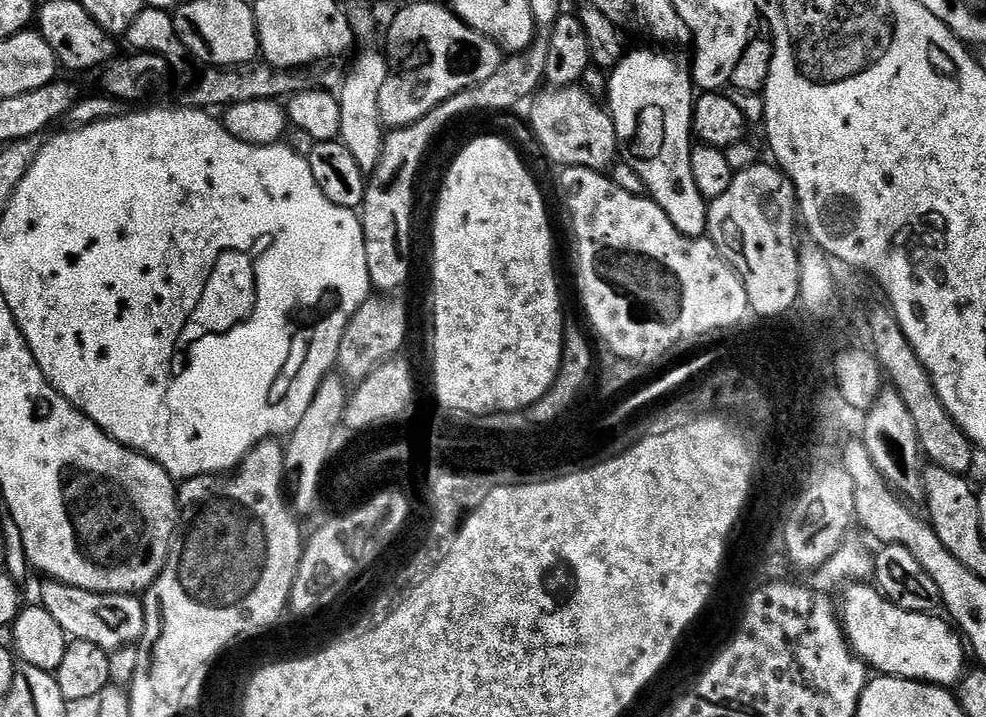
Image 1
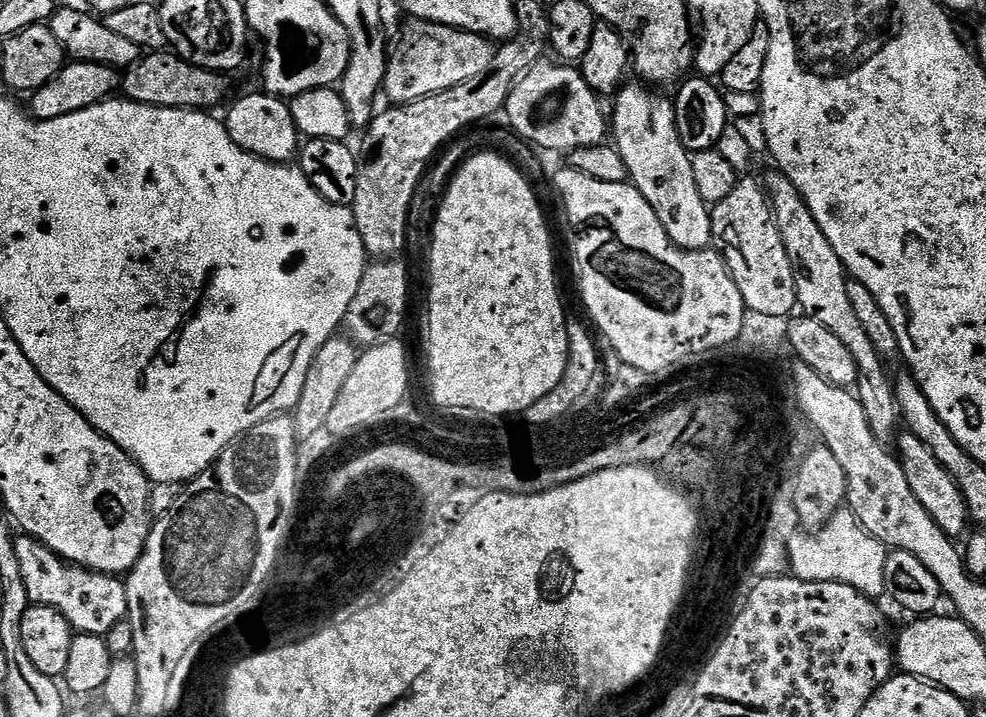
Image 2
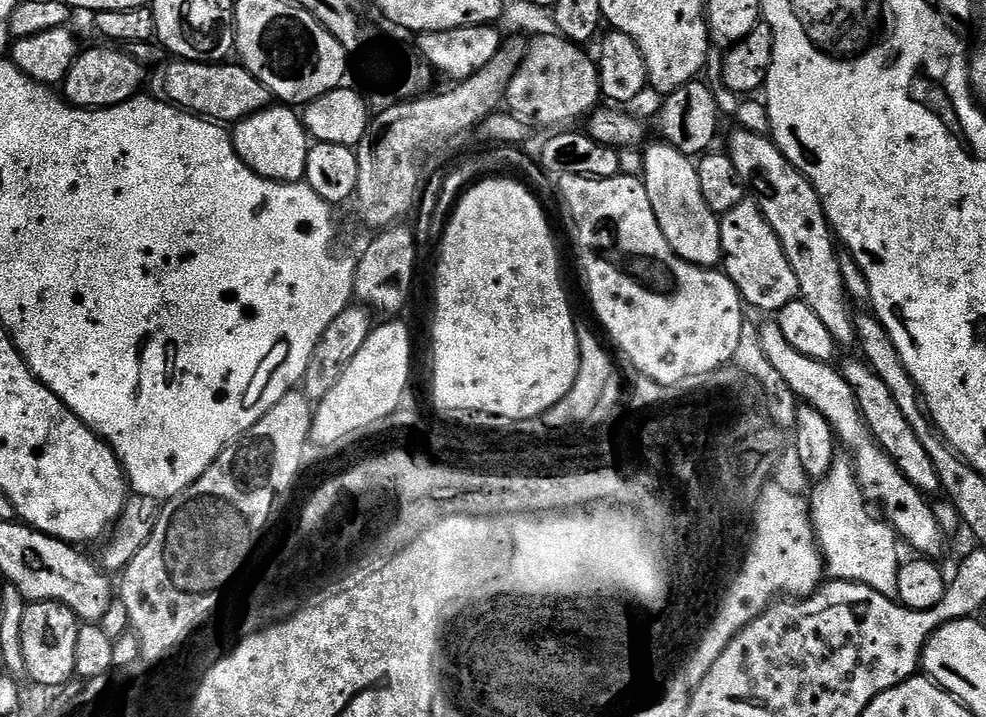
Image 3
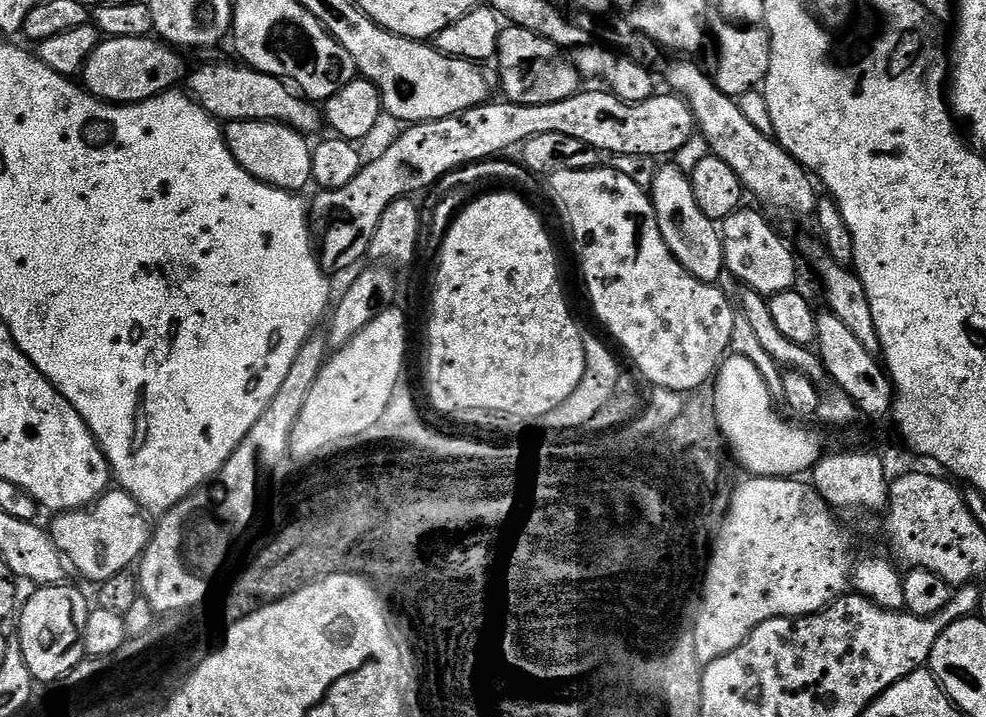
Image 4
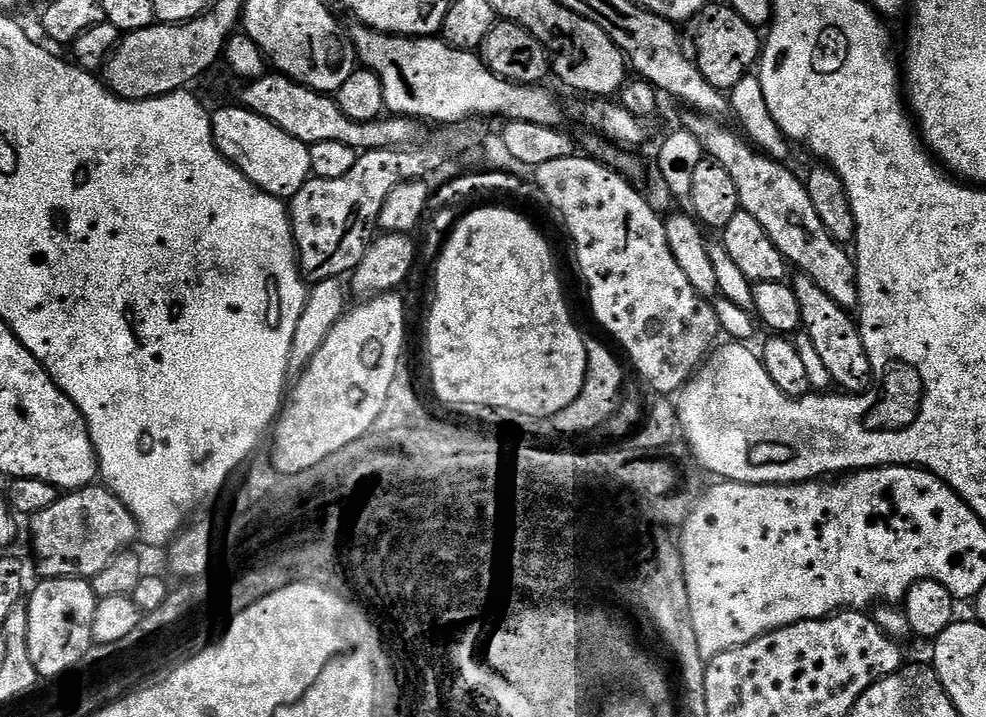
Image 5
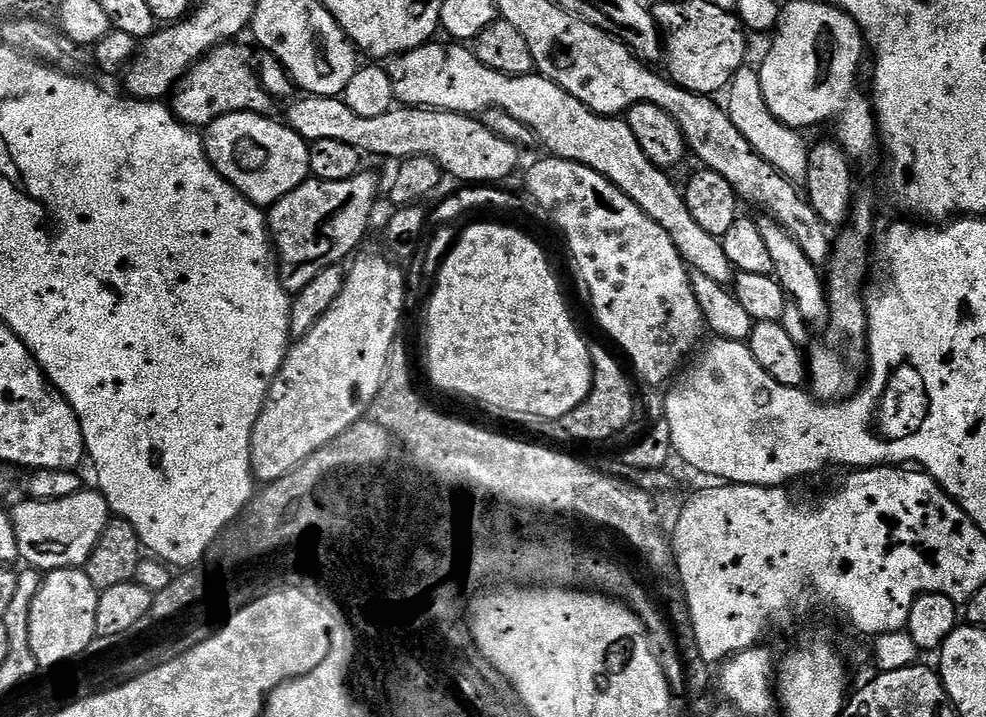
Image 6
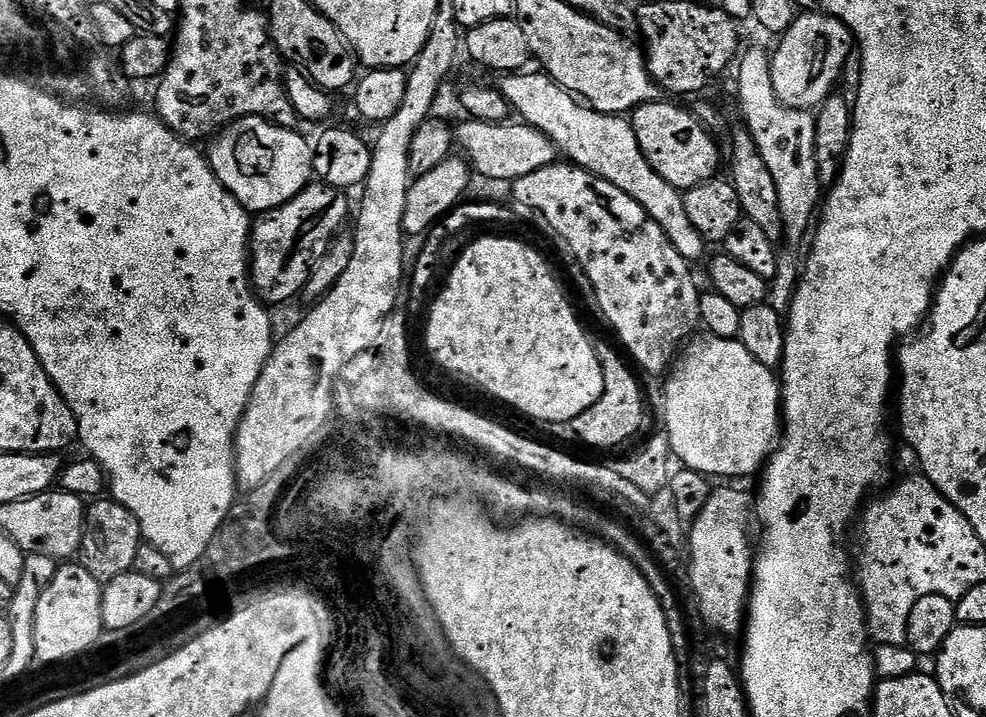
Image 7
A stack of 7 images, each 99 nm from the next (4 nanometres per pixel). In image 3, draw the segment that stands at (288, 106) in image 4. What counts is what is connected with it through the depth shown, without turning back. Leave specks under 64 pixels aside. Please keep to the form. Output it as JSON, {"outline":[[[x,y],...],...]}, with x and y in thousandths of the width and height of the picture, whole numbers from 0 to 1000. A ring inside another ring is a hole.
{"outline":[[[174,81],[169,88],[161,91],[154,102],[152,128],[157,138],[176,145],[188,156],[214,165],[220,170],[231,170],[227,167],[242,170],[273,149],[278,139],[275,126],[266,120],[266,114],[258,109],[258,103],[254,103],[239,86],[202,89],[196,84]]]}

